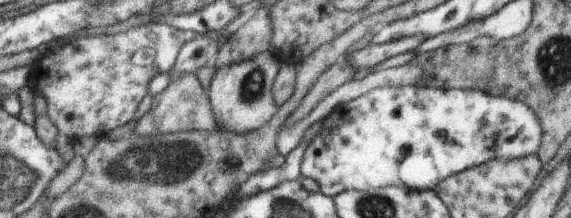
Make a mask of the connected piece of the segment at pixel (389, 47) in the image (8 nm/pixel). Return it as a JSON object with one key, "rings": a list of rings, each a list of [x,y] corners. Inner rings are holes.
{"rings":[[[414,35],[381,45],[370,43],[365,48],[354,51],[345,57],[355,69],[364,70],[364,68],[376,66],[376,64],[382,62],[382,60],[386,60],[386,58],[390,58],[390,56],[414,50],[415,46],[424,39],[426,37],[423,35]]]}

